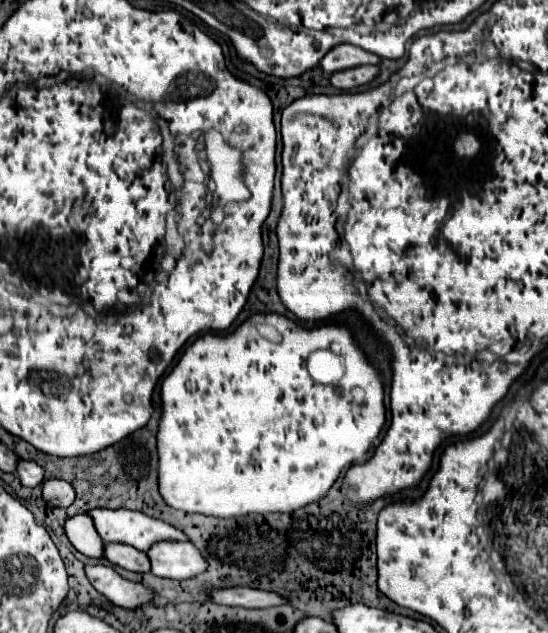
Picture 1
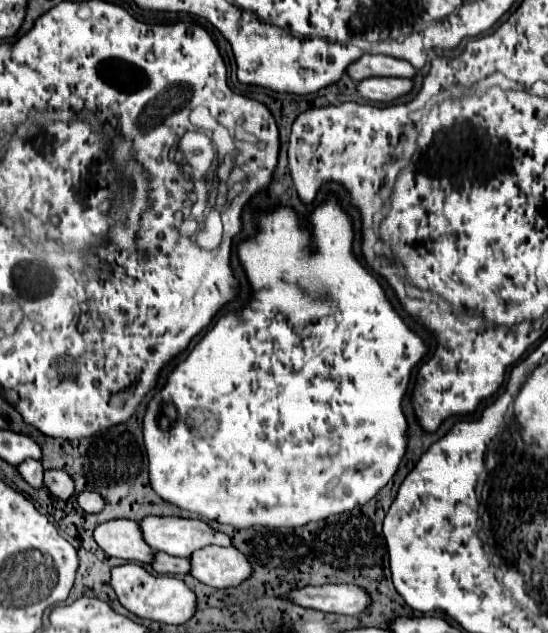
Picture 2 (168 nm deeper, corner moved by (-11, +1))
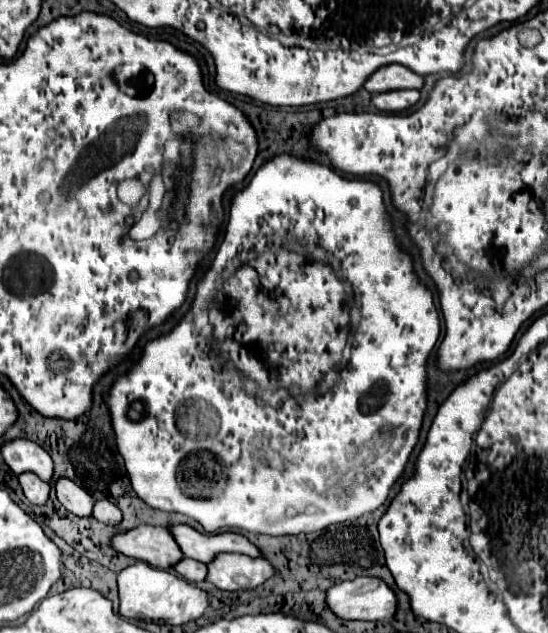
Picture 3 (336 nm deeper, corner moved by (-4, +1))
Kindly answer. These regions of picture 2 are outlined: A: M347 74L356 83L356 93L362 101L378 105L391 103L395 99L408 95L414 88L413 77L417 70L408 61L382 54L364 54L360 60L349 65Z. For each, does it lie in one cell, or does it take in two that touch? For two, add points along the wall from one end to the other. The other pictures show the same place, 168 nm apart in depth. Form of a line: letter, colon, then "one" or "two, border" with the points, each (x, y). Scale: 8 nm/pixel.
A: two, border (411, 79), (409, 77), (379, 76), (364, 78), (356, 84)

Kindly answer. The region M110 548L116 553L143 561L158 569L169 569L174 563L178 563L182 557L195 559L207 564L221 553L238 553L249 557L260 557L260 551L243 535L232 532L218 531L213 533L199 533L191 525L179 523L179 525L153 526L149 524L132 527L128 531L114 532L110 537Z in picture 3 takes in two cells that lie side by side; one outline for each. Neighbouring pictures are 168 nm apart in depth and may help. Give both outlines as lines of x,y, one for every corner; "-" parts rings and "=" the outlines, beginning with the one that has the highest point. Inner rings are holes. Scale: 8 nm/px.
179,523
168,525
172,538
175,539
184,557
195,559
207,564
221,553
238,553
249,557
260,557
260,551
243,535
232,532
218,531
213,533
199,533
191,525
=
142,524
132,527
128,531
119,530
110,537
110,548
114,549
116,553
143,561
158,569
169,569
184,557
166,526

